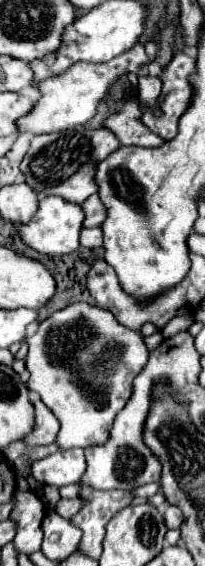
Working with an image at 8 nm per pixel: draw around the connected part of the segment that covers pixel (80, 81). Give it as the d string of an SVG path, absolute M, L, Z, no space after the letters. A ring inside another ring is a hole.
M140 42L134 44L128 52L120 54L120 56L116 56L110 62L104 62L104 64L90 64L90 62L72 64L62 74L38 82L40 100L34 104L34 108L32 108L32 112L28 112L28 116L22 116L18 120L18 132L38 136L38 134L62 132L62 130L70 130L78 124L86 124L96 114L98 102L104 98L110 84L118 76L128 74L128 72L134 72L136 76L146 76L148 74L148 64L150 64L150 60L148 60L148 56L144 52L144 46ZM62 86L72 86L72 88L62 88Z

